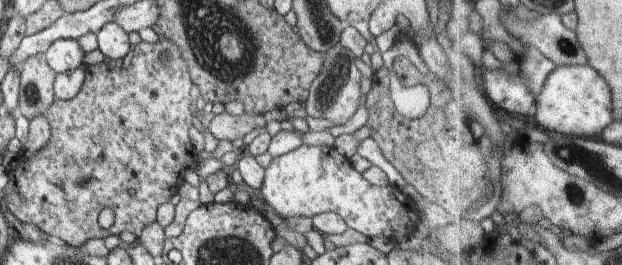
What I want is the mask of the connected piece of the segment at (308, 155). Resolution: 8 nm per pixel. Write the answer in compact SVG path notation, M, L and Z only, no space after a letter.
M302 144L287 154L272 157L265 169L263 186L258 190L261 200L275 210L282 219L295 216L314 216L334 212L348 227L365 234L368 239L385 236L392 242L422 232L421 216L417 204L396 185L384 187L367 182L351 166L350 159L335 147Z

